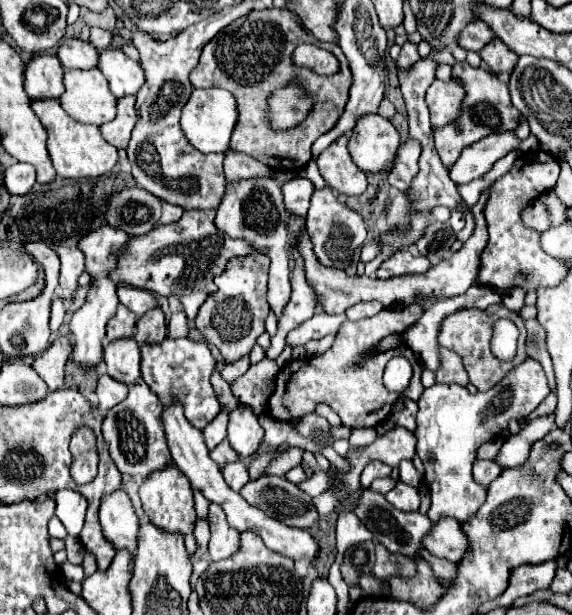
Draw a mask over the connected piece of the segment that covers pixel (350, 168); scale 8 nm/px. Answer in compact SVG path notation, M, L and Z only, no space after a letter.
M346 134L334 140L326 150L322 150L316 164L332 190L346 196L360 196L366 190L366 174L352 162L348 140Z

